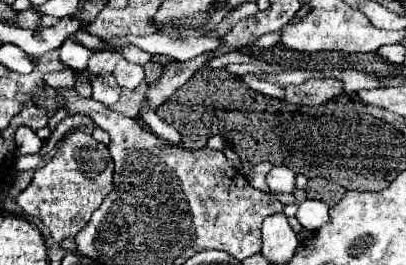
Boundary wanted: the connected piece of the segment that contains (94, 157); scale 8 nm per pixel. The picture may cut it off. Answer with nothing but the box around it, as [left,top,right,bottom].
[17,129,113,243]

